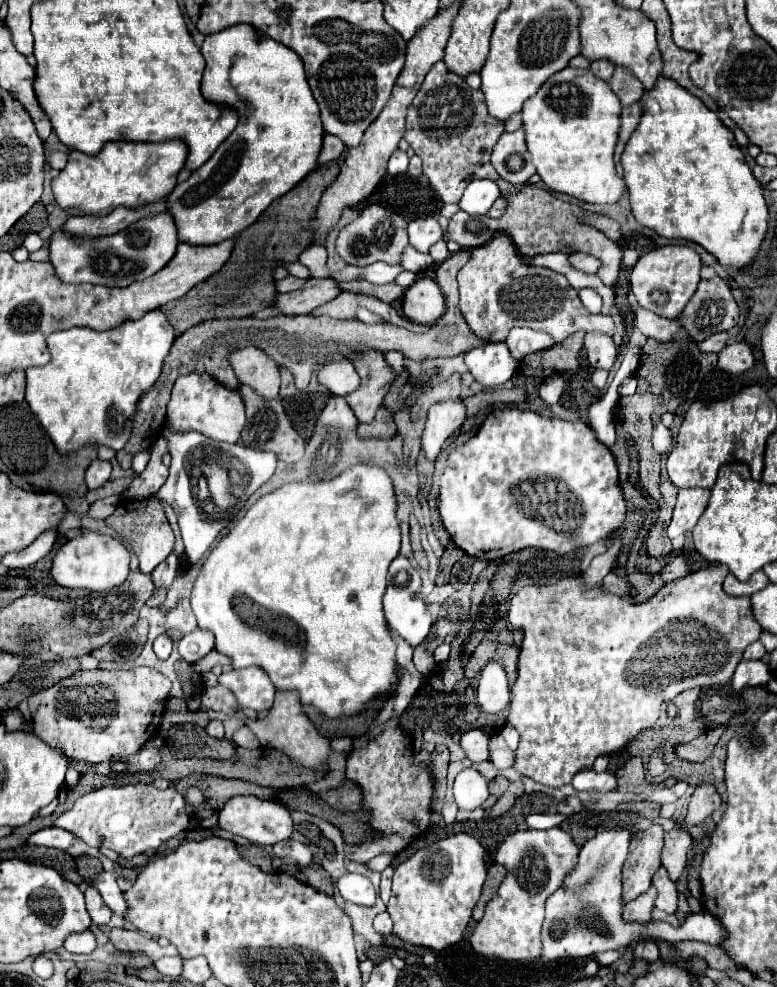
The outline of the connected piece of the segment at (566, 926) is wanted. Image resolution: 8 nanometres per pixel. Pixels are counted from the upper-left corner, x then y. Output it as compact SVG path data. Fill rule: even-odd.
M614 827L614 829L604 829L602 833L584 843L584 847L580 849L578 865L566 877L562 887L546 901L546 919L542 925L542 959L546 963L566 957L588 957L608 949L620 949L644 937L664 939L670 943L694 939L722 947L724 927L720 927L716 915L708 915L708 911L692 913L680 927L672 927L660 921L640 925L640 923L626 923L622 919L620 871L630 851L630 839L632 839L630 829Z

